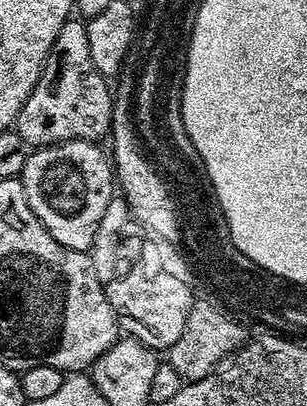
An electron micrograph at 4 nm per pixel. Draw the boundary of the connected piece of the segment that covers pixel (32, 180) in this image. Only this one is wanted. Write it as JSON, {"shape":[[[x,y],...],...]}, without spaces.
{"shape":[[[73,139],[33,148],[20,176],[32,213],[68,249],[89,252],[93,248],[100,217],[104,217],[108,201],[116,198],[114,168],[107,152],[98,147],[88,139]]]}

